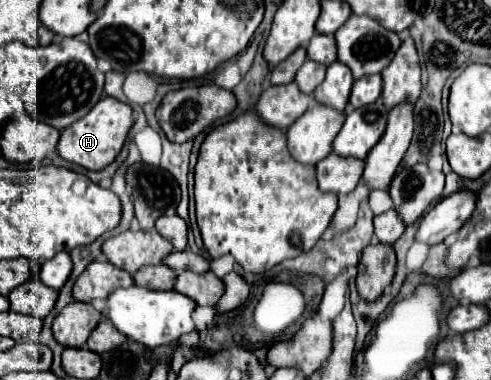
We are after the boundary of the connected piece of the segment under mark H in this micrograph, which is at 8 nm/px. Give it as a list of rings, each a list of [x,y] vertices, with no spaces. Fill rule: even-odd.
[[[105,96],[93,106],[93,110],[87,116],[79,118],[77,122],[73,122],[71,126],[67,126],[61,132],[61,138],[57,144],[57,154],[63,160],[79,164],[87,170],[101,170],[115,160],[115,156],[119,154],[119,150],[125,144],[125,138],[127,138],[127,132],[131,126],[133,126],[133,110],[127,104],[123,104],[111,96]]]

